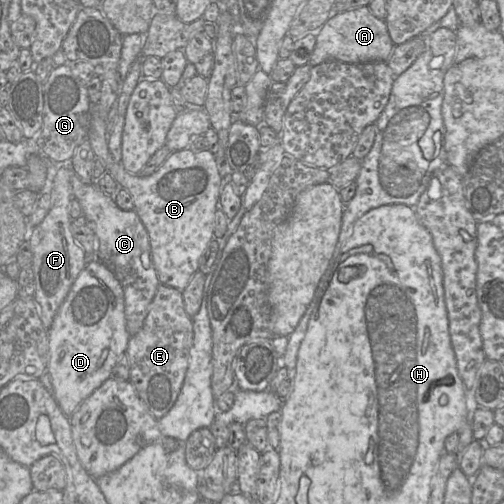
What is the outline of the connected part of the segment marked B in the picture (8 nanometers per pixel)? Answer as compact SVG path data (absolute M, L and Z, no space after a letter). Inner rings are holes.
M91 105L91 123L88 140L97 159L101 160L109 173L120 187L132 196L134 211L146 228L150 240L152 260L161 284L183 291L190 279L199 271L200 258L214 239L214 220L217 204L223 186L214 154L210 151L195 152L190 148L172 152L165 162L151 175L142 177L128 172L120 162L116 162L108 148L106 121L100 116L100 105Z

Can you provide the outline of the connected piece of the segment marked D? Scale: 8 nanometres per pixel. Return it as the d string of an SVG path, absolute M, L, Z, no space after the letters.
M101 261L88 263L74 281L48 330L52 394L67 417L112 377L120 357L126 355L130 337L120 282Z

